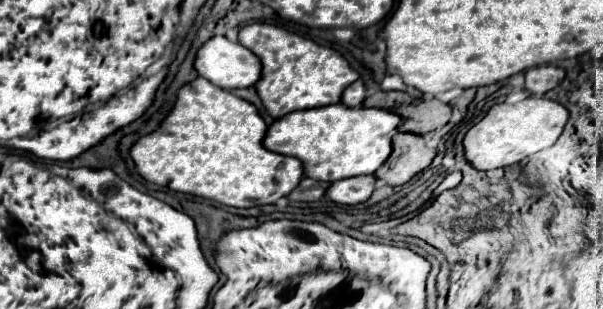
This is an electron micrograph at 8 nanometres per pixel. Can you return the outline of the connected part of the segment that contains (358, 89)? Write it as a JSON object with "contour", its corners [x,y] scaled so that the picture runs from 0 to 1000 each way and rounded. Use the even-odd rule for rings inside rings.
{"contour":[[[595,259],[595,265],[585,265],[585,272],[572,291],[566,330],[569,330],[572,343],[582,343],[582,350],[585,350],[585,343],[599,343],[605,317],[609,317],[609,285],[605,285],[602,259]]]}

